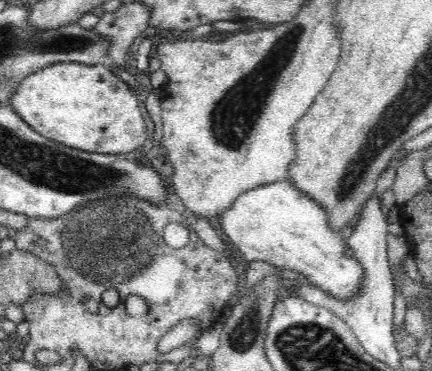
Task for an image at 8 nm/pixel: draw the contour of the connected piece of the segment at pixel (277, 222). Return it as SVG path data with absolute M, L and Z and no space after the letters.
M289 179L252 188L218 216L228 240L248 261L263 260L278 269L301 273L301 280L340 301L354 299L363 288L365 269L356 255L348 254L348 240L328 225L328 215Z

